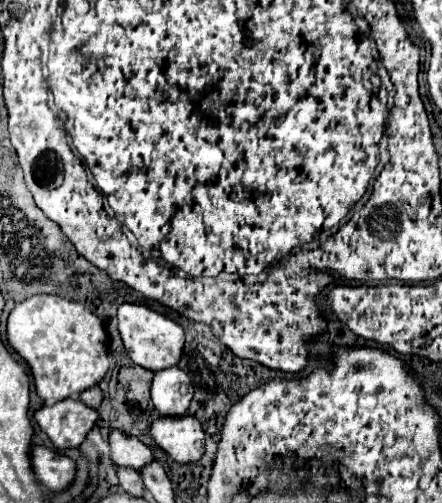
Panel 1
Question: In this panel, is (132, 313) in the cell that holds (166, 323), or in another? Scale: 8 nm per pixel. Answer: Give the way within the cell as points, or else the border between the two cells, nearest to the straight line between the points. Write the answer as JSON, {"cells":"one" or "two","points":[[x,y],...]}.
{"cells":"one","points":[[141,323]]}

